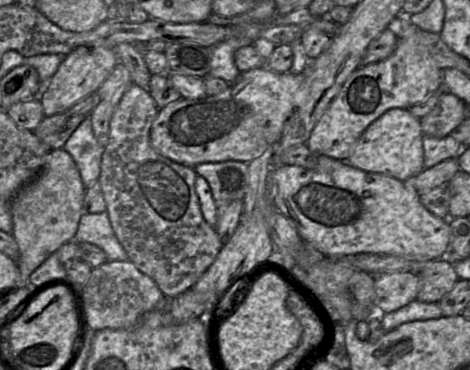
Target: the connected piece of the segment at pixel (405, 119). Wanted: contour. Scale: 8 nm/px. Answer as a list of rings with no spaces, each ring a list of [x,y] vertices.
[[[393,108],[371,123],[354,145],[345,164],[401,181],[419,175],[424,168],[423,131],[421,122],[407,109]]]

